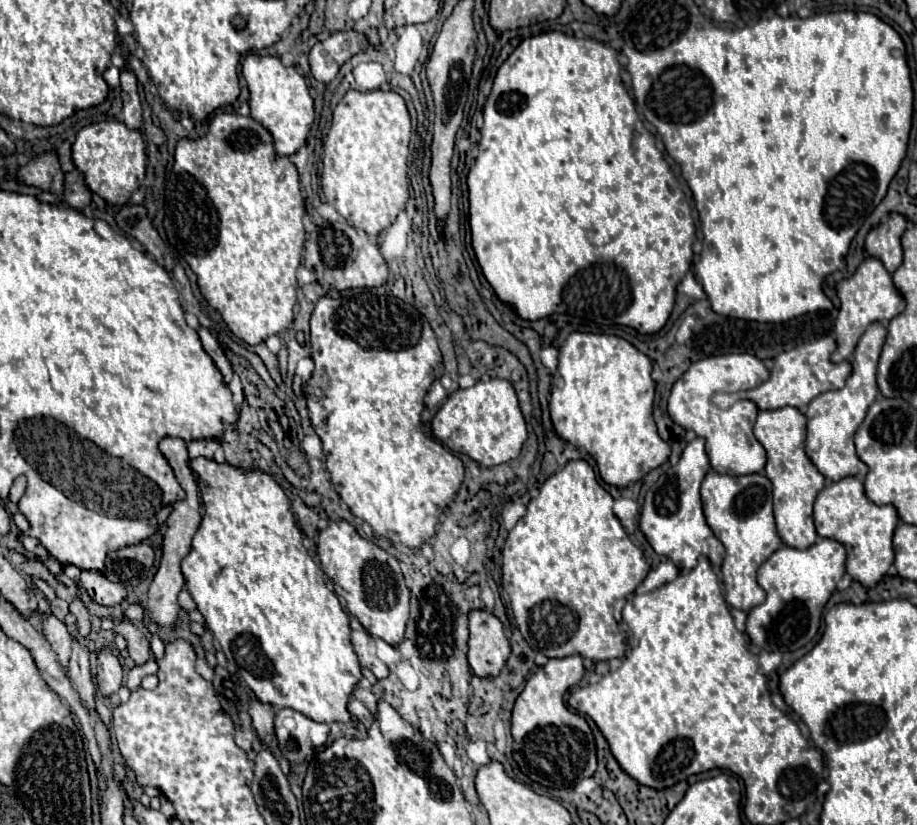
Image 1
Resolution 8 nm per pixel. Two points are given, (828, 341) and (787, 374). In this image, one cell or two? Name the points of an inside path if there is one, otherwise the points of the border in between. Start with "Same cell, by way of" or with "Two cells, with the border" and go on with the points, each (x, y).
Same cell, by way of (803, 354)

